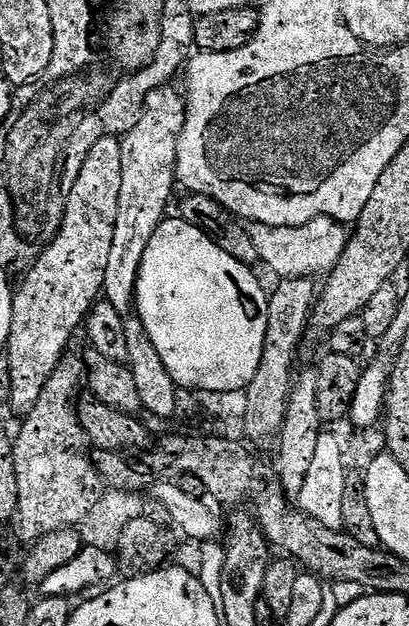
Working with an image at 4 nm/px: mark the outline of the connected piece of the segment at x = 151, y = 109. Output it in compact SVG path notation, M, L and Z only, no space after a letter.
M167 84L164 86L159 86L158 89L150 92L146 96L144 101L144 113L141 114L138 124L134 124L134 128L129 134L123 135L120 147L122 148L122 175L121 175L121 193L118 195L118 209L117 209L117 219L114 224L114 239L113 247L110 248L109 259L106 262L106 273L103 276L103 288L102 296L103 299L112 304L115 309L117 309L118 314L124 317L129 317L133 311L135 305L135 294L136 294L136 284L137 276L140 275L142 256L145 255L146 247L150 244L150 239L154 236L154 232L157 231L157 228L160 227L160 223L163 222L165 216L167 215L166 208L168 202L172 196L173 188L176 188L176 161L178 160L178 146L180 144L180 137L184 131L184 125L186 124L186 112L188 107L186 105L186 98L183 93L180 94L175 90L172 84Z

